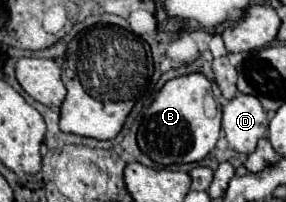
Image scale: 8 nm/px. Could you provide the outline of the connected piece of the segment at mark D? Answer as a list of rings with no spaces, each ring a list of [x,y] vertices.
[[[238,93],[222,109],[222,129],[224,129],[224,135],[228,139],[228,145],[234,151],[238,151],[238,153],[246,153],[248,155],[248,153],[252,153],[256,149],[258,139],[262,139],[266,135],[268,113],[266,113],[266,109],[262,107],[262,103],[254,95]]]

